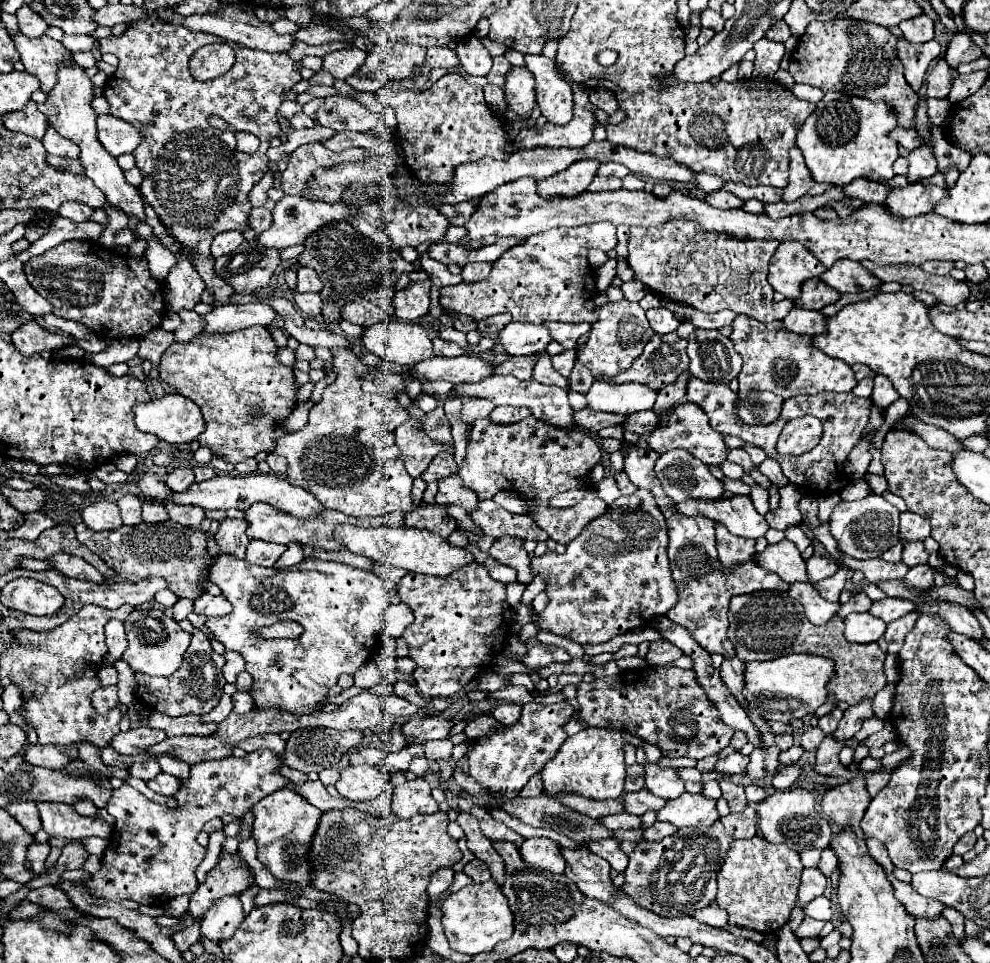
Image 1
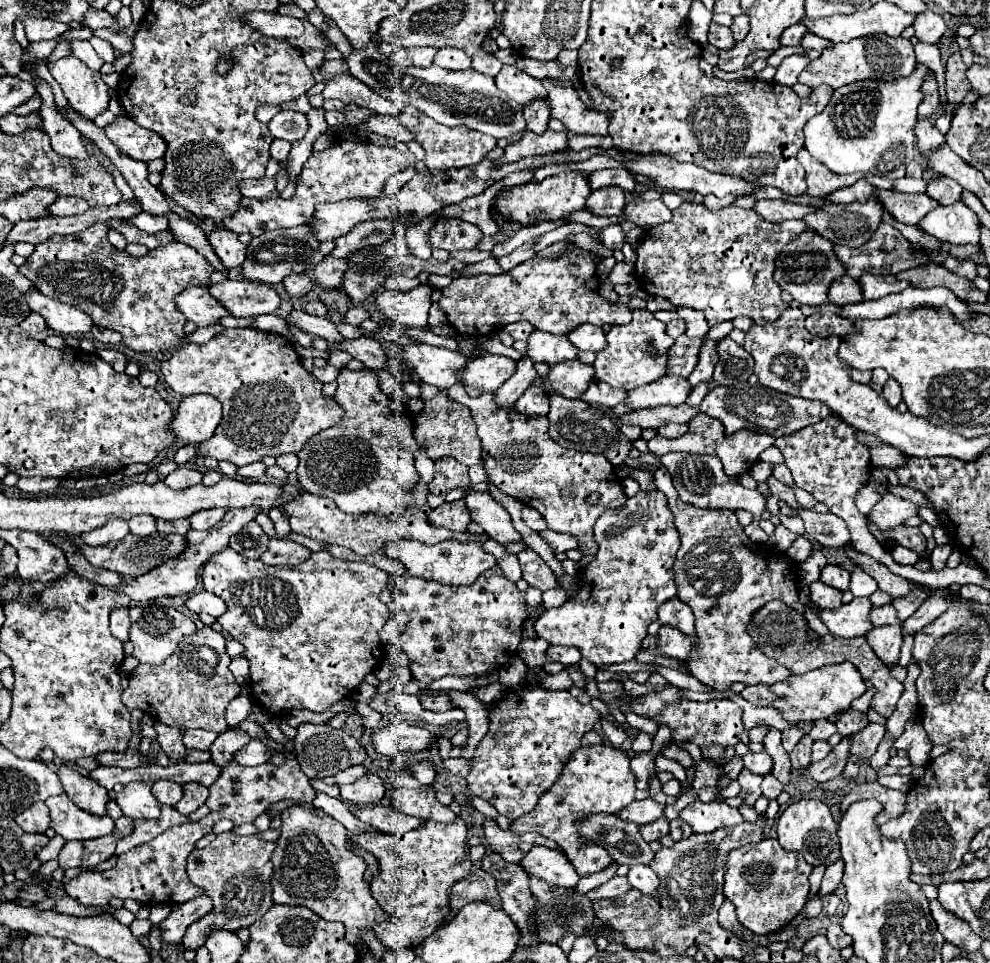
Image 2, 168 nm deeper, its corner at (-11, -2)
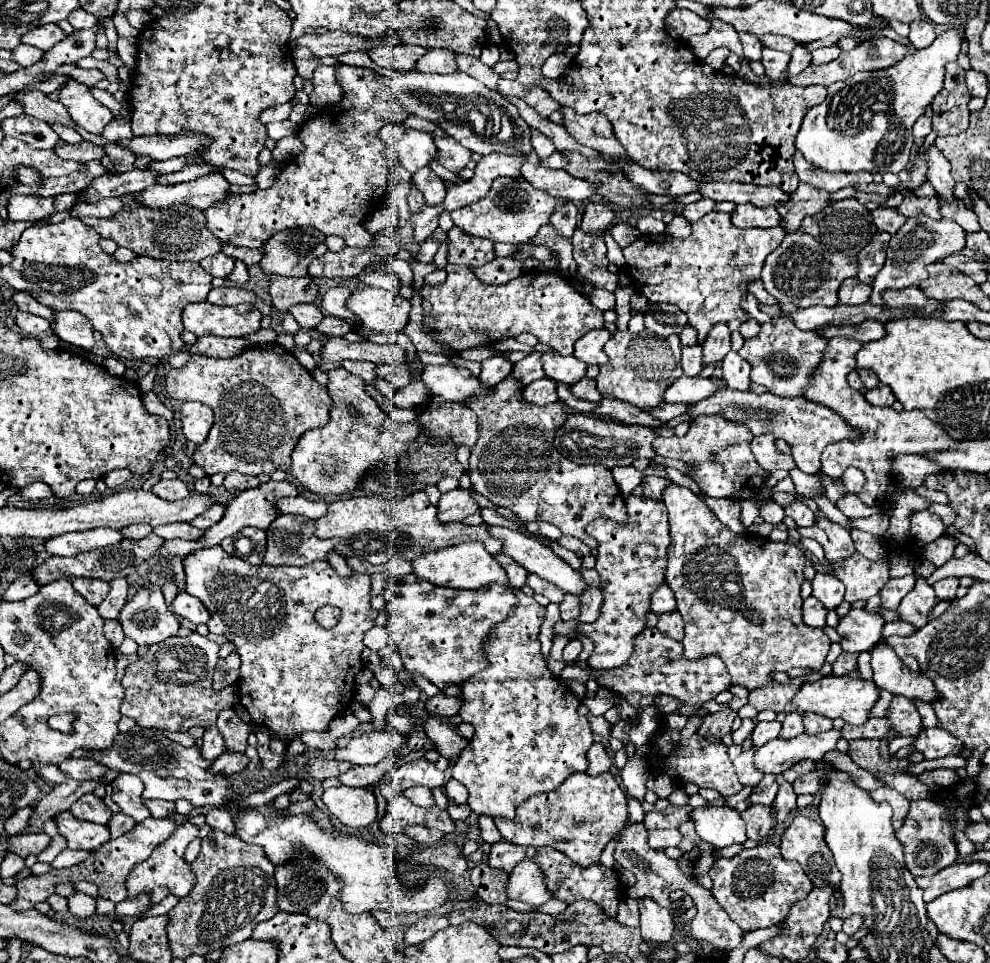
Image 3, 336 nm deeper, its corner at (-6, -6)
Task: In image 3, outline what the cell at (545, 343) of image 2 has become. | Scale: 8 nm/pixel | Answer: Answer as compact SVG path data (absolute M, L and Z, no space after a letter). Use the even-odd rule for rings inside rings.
M545 352L543 354L543 370L547 378L565 382L565 384L575 384L579 378L585 376L587 364L575 356L561 356L557 352Z

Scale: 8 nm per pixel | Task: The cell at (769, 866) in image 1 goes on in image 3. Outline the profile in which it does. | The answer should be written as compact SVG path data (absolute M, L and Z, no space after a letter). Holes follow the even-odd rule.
M759 844L749 850L741 850L733 858L721 858L709 870L713 880L713 896L731 920L743 930L769 928L785 920L789 908L813 890L811 880L797 862L787 862L775 844Z

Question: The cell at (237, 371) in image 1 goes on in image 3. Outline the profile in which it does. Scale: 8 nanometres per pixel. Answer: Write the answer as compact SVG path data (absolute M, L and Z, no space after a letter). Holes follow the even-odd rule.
M279 344L269 346L251 346L233 358L209 358L193 354L191 360L177 370L167 374L167 394L177 400L197 400L209 406L215 412L215 424L209 430L207 440L193 454L193 462L205 470L207 476L217 472L241 472L247 476L271 474L275 470L289 470L291 450L297 446L297 440L303 432L321 428L329 422L331 398L327 388L313 380L309 370L305 370L291 352Z

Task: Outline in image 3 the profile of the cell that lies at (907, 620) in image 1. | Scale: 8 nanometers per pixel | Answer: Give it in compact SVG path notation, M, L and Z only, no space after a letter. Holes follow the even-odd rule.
M951 576L951 578L943 578L939 582L933 584L935 588L935 594L941 598L941 600L953 600L955 598L955 592L959 588L959 578Z

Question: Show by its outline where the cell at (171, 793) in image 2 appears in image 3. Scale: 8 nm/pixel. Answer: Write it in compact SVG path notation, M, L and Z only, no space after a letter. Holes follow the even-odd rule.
M145 800L143 802L153 818L167 818L171 814L175 814L175 804L173 802L165 802L165 800Z

